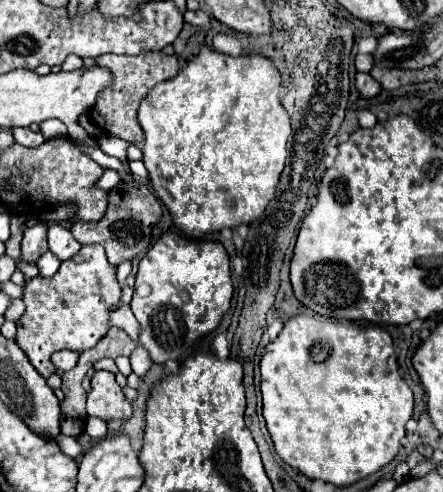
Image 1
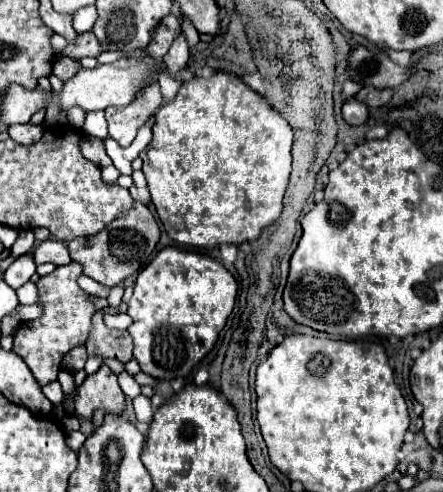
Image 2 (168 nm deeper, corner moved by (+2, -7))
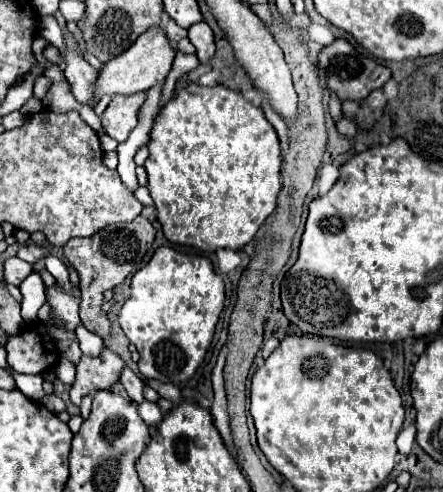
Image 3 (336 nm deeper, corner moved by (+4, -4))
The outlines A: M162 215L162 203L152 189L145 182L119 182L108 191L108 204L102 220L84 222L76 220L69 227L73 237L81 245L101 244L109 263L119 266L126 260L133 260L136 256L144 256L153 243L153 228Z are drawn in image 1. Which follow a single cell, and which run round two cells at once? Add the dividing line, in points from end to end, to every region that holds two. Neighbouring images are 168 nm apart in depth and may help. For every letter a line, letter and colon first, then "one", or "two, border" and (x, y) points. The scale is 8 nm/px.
A: one

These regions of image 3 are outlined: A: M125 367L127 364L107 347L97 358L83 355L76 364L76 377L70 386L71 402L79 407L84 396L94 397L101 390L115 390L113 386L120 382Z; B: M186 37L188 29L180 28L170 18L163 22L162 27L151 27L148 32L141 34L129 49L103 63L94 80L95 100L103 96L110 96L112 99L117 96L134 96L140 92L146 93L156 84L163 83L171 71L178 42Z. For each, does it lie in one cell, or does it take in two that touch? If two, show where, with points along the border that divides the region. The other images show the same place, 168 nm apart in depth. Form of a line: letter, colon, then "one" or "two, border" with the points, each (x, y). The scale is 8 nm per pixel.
A: one
B: two, border (163, 26), (165, 37), (175, 48)

